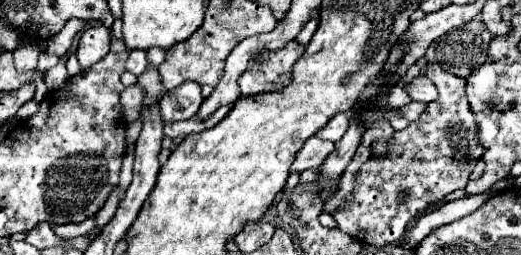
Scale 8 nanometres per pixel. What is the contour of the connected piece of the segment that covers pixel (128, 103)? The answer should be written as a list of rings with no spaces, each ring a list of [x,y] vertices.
[[[138,83],[126,87],[121,93],[120,104],[122,106],[123,120],[127,123],[133,123],[139,119],[141,113],[144,93]]]

